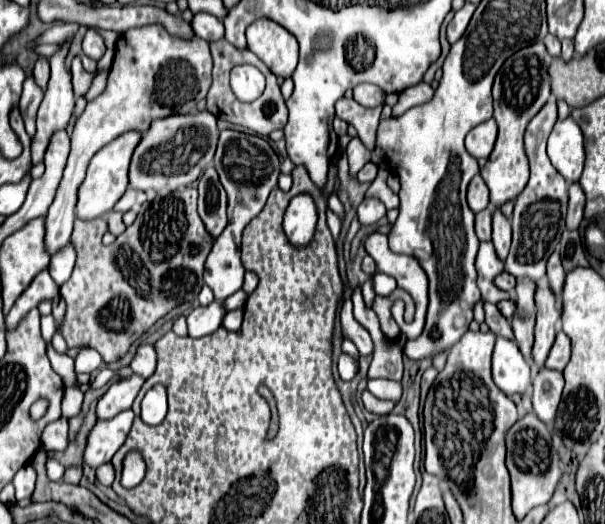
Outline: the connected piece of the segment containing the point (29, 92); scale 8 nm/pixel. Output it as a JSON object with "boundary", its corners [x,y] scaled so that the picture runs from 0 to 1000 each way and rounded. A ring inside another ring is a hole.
{"boundary":[[[48,145],[38,156],[38,179],[35,179],[35,195],[31,195],[31,214],[38,221],[41,248],[48,260],[58,256],[58,218],[61,218],[68,191],[71,191],[71,172],[58,160],[58,149]]]}

